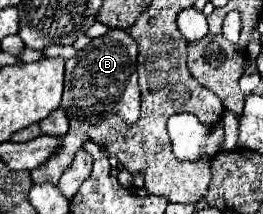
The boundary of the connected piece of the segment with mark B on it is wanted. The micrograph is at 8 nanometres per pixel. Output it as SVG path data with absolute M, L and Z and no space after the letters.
M111 28L103 38L95 38L87 48L79 50L75 58L69 58L65 62L65 92L61 106L65 106L65 112L69 114L69 132L65 134L61 150L53 158L45 162L45 166L31 170L33 184L57 184L65 168L73 162L75 150L79 150L89 138L89 126L103 122L109 116L121 116L127 124L133 124L139 118L139 104L141 100L137 86L137 44L129 36L129 32Z

